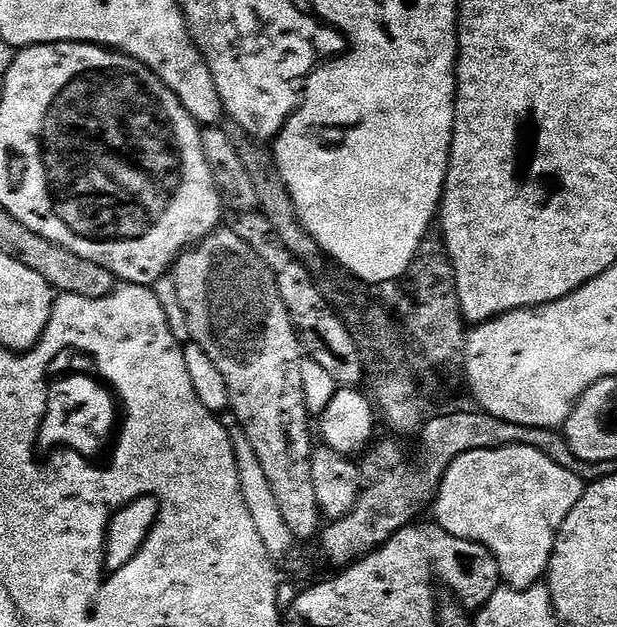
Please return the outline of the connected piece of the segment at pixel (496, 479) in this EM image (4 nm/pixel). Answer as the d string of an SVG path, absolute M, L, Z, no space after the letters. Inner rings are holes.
M504 446L498 450L472 450L447 468L437 489L436 525L441 526L451 536L469 538L472 542L483 544L495 556L499 564L502 583L515 590L526 590L538 585L546 577L549 561L553 555L553 546L557 543L557 534L567 520L571 508L579 504L586 483L575 472L559 468L555 460L543 456L530 446Z

